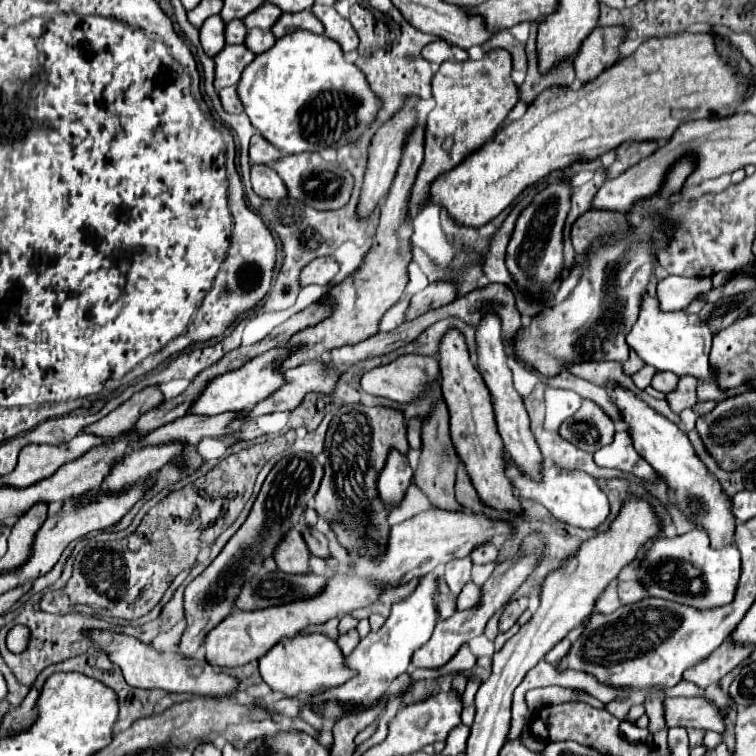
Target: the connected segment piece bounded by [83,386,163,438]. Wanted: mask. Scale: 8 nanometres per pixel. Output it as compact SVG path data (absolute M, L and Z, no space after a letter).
M151 386L147 390L133 394L125 404L115 408L103 420L83 428L83 432L95 434L99 438L115 438L115 434L125 434L127 430L131 430L139 416L151 410L151 406L159 406L159 402L163 402L163 396L157 386Z

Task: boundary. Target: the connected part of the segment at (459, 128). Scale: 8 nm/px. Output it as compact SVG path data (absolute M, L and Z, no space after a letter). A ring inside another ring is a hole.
M493 48L485 52L485 56L477 62L443 62L433 76L433 98L437 106L427 116L425 160L417 172L415 186L411 188L411 198L407 206L409 218L415 218L417 210L423 210L423 202L427 202L431 182L447 170L459 166L465 156L473 154L487 140L491 140L499 124L507 118L509 110L517 104L519 90L511 80L511 54L503 48ZM447 138L451 138L449 148L443 146Z

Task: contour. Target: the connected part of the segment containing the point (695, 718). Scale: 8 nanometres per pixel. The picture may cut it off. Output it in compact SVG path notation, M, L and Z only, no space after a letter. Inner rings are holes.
M665 698L665 722L669 728L703 728L725 734L725 716L729 706L717 706L709 698Z

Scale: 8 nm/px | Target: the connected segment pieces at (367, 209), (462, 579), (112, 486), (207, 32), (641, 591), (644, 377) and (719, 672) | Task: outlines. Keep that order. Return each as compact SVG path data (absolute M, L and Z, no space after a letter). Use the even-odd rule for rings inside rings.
M409 98L407 104L387 122L383 124L373 142L371 142L371 148L369 148L369 164L367 164L367 174L365 174L365 182L363 182L363 192L361 192L361 200L359 200L359 214L363 218L367 218L371 214L371 210L379 204L379 200L389 192L389 186L395 178L395 172L397 172L397 166L399 166L399 160L401 160L401 154L403 154L403 142L409 134L409 130L415 126L417 122L417 112L415 112L415 106L417 106L417 98Z
M459 558L459 560L451 560L445 566L445 582L449 586L449 590L453 594L459 594L461 588L471 580L471 558Z
M167 442L163 446L145 446L145 448L133 450L113 466L103 486L107 486L107 490L111 492L123 490L125 486L131 486L147 478L149 474L159 472L167 462L171 462L175 456L181 454L183 446L185 446L183 442Z
M211 16L211 18L207 18L207 22L201 28L201 46L209 56L219 54L219 50L223 50L223 46L225 46L223 26L225 26L225 22L221 20L221 16Z
M637 580L619 582L617 584L617 594L619 594L621 604L635 604L635 602L639 602L639 600L643 600L647 596L645 588Z
M645 366L645 368L641 368L637 374L633 374L633 380L635 380L635 384L643 390L643 388L647 388L649 384L651 384L651 378L657 374L657 370L653 368L653 366Z
M727 638L723 646L715 650L715 654L709 654L703 662L687 668L683 678L699 688L707 688L709 684L717 684L725 674L729 674L735 666L739 666L751 652L753 646L733 646L731 638Z

